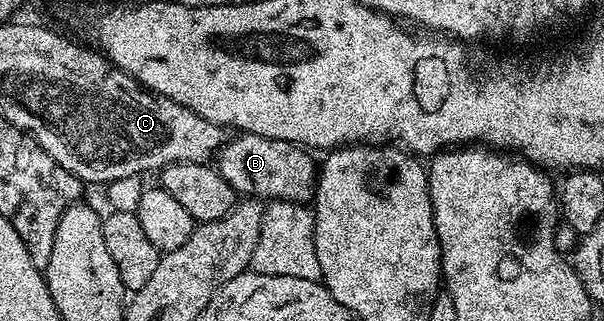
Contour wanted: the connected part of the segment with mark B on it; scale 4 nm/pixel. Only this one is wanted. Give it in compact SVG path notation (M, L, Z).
M241 133L226 140L215 154L215 168L238 194L260 195L274 201L312 202L317 187L319 165L310 150L292 145L289 141L276 141L259 135Z

